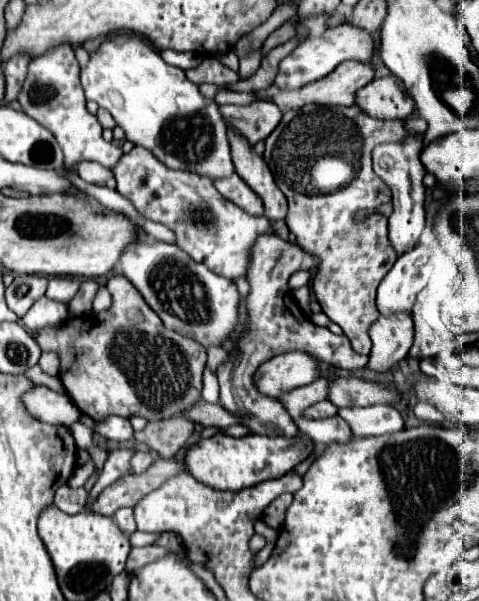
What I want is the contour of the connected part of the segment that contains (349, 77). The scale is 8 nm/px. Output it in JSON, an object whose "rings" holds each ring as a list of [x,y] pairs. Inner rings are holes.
{"rings":[[[348,60],[338,64],[338,68],[334,72],[330,72],[326,78],[306,84],[300,90],[292,90],[292,92],[282,92],[274,86],[268,88],[266,100],[272,100],[274,104],[278,104],[282,110],[294,108],[294,106],[304,106],[304,104],[334,104],[334,106],[352,106],[356,104],[356,92],[366,86],[368,82],[374,80],[374,68],[366,62],[356,62],[356,60]]]}

